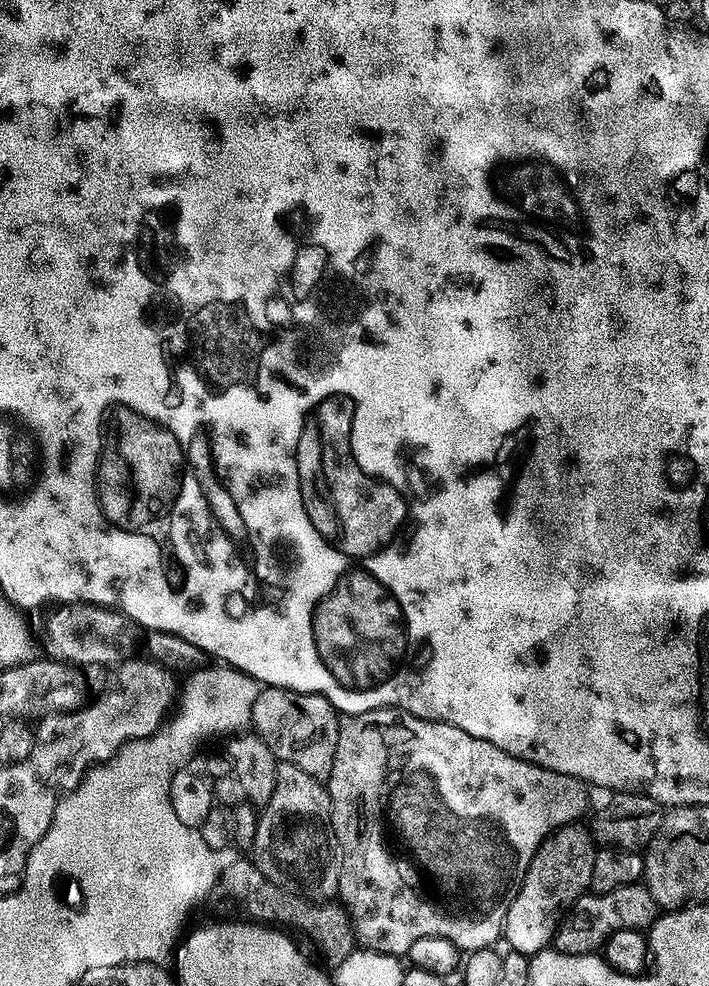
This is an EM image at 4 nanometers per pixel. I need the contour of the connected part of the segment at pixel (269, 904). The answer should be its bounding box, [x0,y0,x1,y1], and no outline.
[218,858,357,966]

